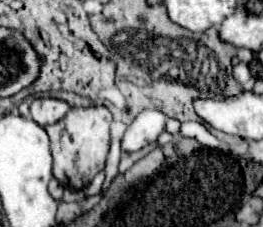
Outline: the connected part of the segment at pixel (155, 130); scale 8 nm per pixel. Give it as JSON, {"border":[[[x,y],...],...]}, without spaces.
{"border":[[[157,109],[141,111],[135,117],[135,121],[129,125],[129,129],[125,131],[121,149],[127,153],[145,149],[153,141],[157,141],[157,137],[165,131],[165,121],[167,121],[167,117]]]}

